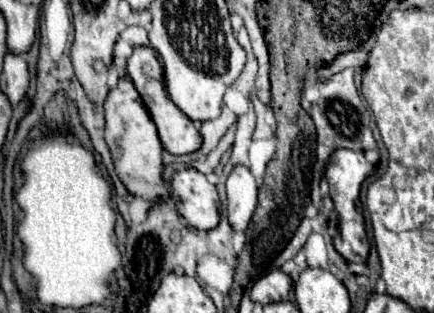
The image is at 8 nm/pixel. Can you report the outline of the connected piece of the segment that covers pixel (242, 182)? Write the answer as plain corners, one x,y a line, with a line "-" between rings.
235,165
227,177
227,203
233,229
247,229
249,217
257,207
257,183
245,165

